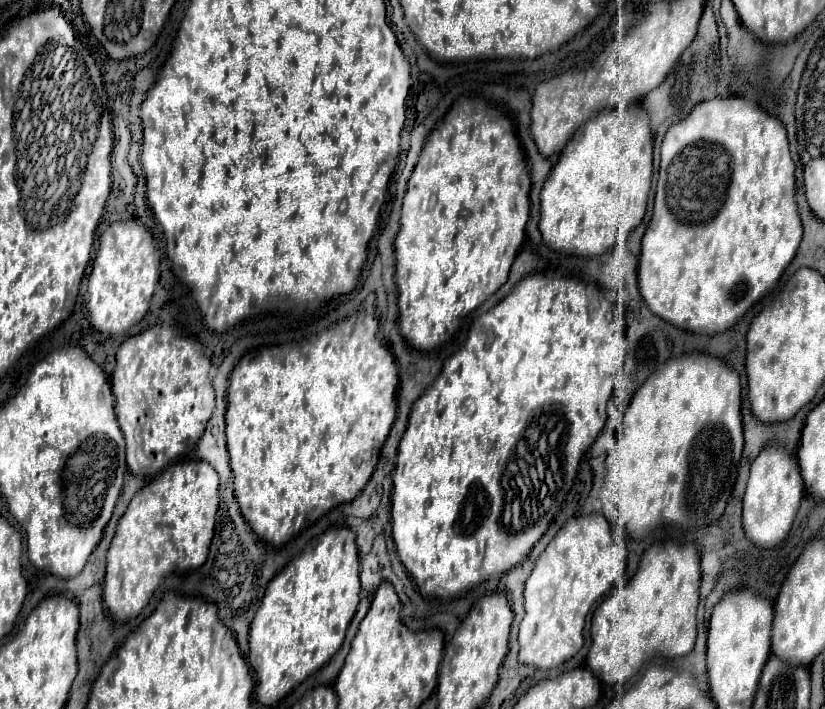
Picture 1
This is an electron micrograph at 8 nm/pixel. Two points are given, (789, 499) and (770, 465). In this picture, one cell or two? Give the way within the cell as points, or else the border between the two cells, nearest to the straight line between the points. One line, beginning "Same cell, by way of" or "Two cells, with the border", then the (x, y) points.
Same cell, by way of (780, 482)

